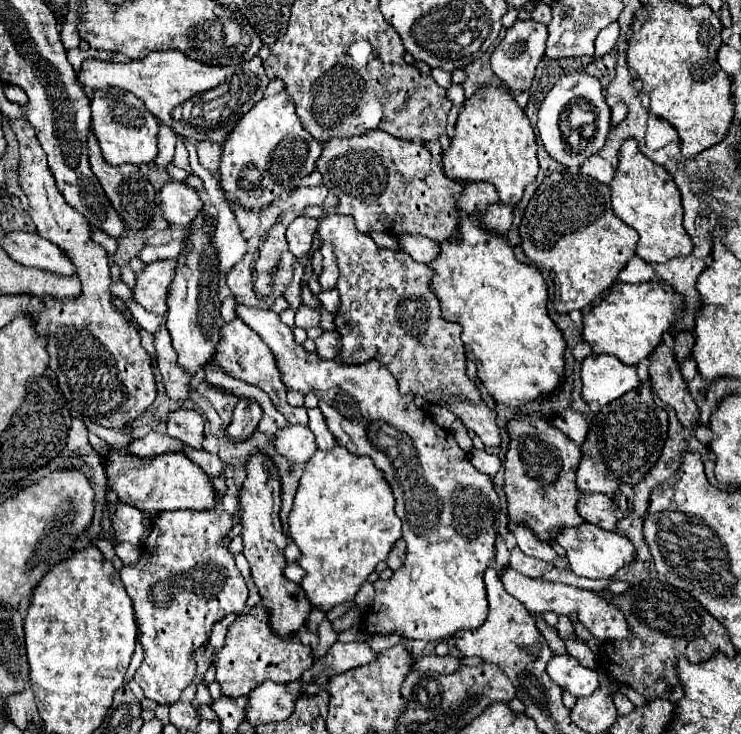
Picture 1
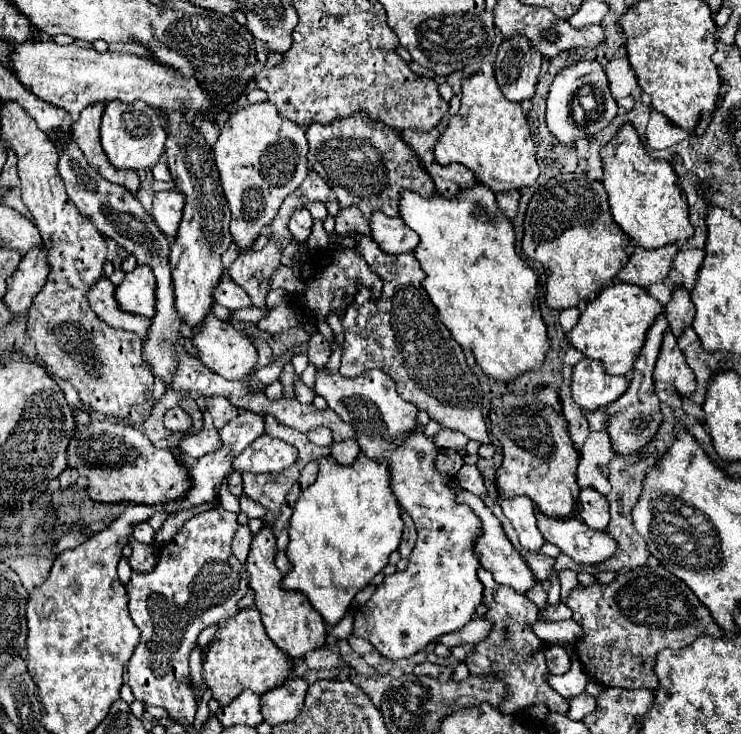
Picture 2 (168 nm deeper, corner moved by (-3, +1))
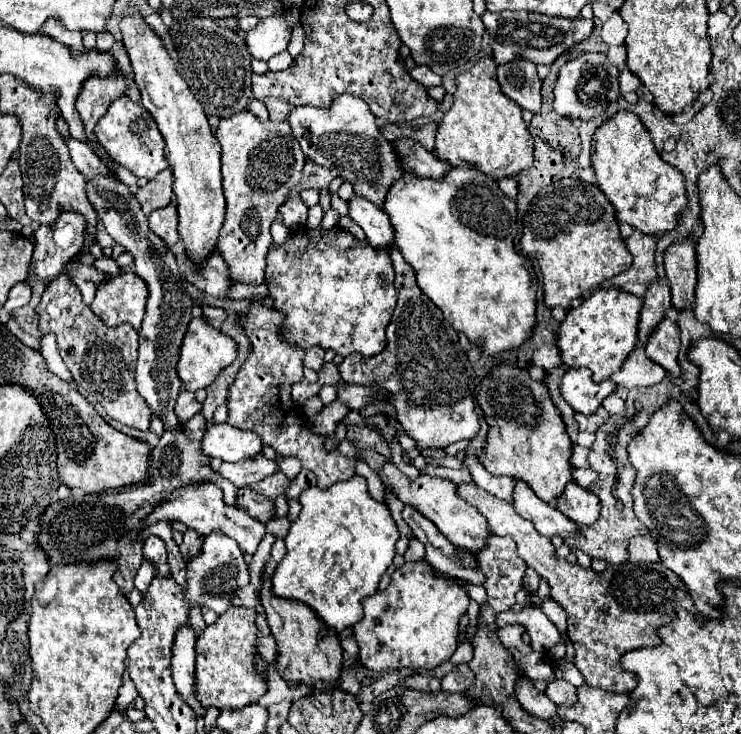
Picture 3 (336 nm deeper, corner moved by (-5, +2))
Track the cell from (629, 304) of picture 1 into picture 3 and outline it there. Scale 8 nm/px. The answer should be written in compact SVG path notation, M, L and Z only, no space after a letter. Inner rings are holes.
M621 288L595 290L581 306L571 308L567 318L559 326L559 350L565 366L569 368L589 368L595 382L607 380L613 372L621 370L627 356L637 346L637 328L643 298L633 296Z

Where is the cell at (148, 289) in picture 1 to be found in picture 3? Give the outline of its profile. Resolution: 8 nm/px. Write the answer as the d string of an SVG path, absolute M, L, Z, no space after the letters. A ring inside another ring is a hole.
M123 272L121 276L109 278L105 284L101 284L91 306L107 326L127 322L139 330L147 296L149 292L145 280L141 280L135 272Z

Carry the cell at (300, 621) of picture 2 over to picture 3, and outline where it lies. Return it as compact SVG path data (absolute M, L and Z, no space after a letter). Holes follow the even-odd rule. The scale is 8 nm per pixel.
M263 574L261 578L261 594L259 594L261 606L265 608L267 624L271 628L271 634L277 642L279 656L277 656L277 672L287 680L287 682L305 682L313 684L317 680L323 682L335 682L339 678L341 662L343 662L343 650L337 640L337 634L333 628L329 628L315 612L313 608L305 606L303 602L297 600L287 600L279 598L273 594L271 588L271 578Z

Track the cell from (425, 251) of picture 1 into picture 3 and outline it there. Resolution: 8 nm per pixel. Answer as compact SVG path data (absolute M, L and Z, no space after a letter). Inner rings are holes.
M353 196L349 200L349 216L353 218L353 222L357 222L365 230L367 240L373 248L393 246L395 230L391 228L391 220L373 202Z

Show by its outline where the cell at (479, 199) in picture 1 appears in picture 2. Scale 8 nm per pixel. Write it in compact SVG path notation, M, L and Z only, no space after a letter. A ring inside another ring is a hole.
M421 161L421 165L427 169L427 173L431 173L437 191L445 197L453 197L459 189L477 185L475 175L463 165L439 165L435 161L433 163Z

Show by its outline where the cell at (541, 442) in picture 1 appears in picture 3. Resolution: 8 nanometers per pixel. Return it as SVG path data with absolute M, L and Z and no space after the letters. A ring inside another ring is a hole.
M499 364L481 382L477 402L489 424L487 446L481 458L485 470L493 476L523 480L543 502L555 502L573 480L573 442L545 384L531 380L527 370L519 370L511 364Z

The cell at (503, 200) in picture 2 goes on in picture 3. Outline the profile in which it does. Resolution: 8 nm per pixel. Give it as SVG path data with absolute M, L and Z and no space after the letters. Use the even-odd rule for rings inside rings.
M515 178L499 180L499 188L501 188L501 192L505 192L505 196L509 196L511 200L517 198L517 180L515 180Z

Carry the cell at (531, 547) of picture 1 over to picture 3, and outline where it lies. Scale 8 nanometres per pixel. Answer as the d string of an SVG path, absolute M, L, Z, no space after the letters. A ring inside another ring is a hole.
M465 458L465 466L469 468L471 472L471 478L473 482L483 488L485 492L489 492L491 496L499 498L499 500L505 500L505 502L513 502L513 490L515 490L515 484L511 478L507 476L493 476L489 474L479 460L471 460L471 458Z

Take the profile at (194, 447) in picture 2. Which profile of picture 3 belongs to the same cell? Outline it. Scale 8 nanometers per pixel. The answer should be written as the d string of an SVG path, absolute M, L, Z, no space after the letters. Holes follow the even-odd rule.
M209 424L205 434L205 454L223 462L239 462L261 454L261 438L255 432L243 432L231 424Z

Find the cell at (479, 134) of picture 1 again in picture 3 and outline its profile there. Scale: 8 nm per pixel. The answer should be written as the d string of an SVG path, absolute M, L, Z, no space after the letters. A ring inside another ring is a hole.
M481 58L469 72L461 72L455 82L455 104L437 128L435 156L455 166L475 168L493 180L529 170L533 166L533 136L521 118L521 108L501 92L493 58Z

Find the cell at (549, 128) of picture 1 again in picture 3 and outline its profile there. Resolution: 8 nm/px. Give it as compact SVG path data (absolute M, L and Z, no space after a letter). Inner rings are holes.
M585 54L585 56L579 56L575 60L569 60L561 70L559 70L559 78L557 78L557 84L555 84L555 102L553 102L553 110L563 116L563 118L575 118L575 120L591 120L599 114L603 114L605 106L619 100L619 84L617 84L617 78L619 78L619 70L613 68L607 60L601 60L593 54ZM591 78L599 78L603 82L601 90L595 92L595 96L589 100L589 104L583 104L577 96L579 90L585 88L585 84L591 80Z

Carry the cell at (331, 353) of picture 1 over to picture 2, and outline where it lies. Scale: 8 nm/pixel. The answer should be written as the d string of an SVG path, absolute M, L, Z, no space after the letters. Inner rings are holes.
M313 333L311 341L309 341L307 355L309 355L309 361L311 361L317 369L321 369L321 367L329 361L331 347L329 347L329 343L325 341L325 337L323 337L321 333Z

